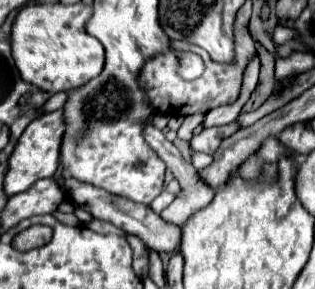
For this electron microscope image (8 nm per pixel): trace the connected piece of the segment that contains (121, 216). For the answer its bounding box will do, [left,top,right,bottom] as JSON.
[63,177,181,253]

